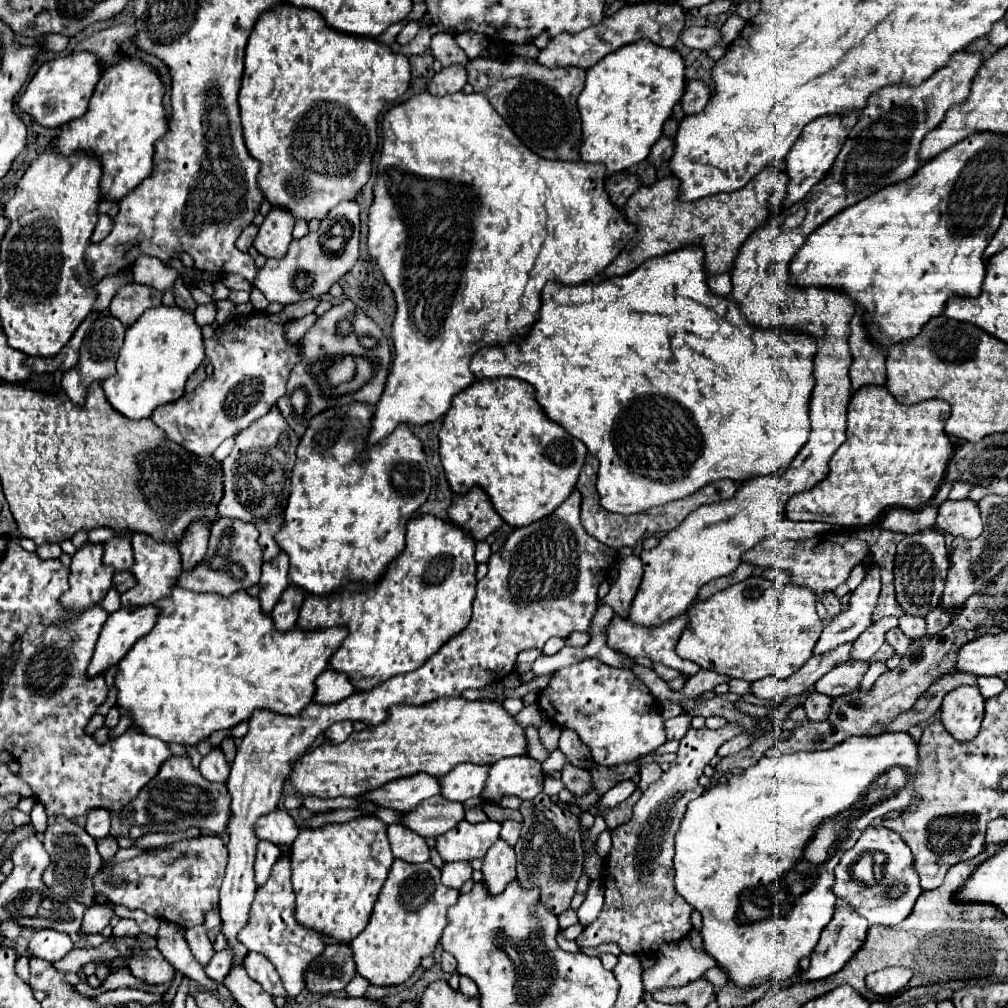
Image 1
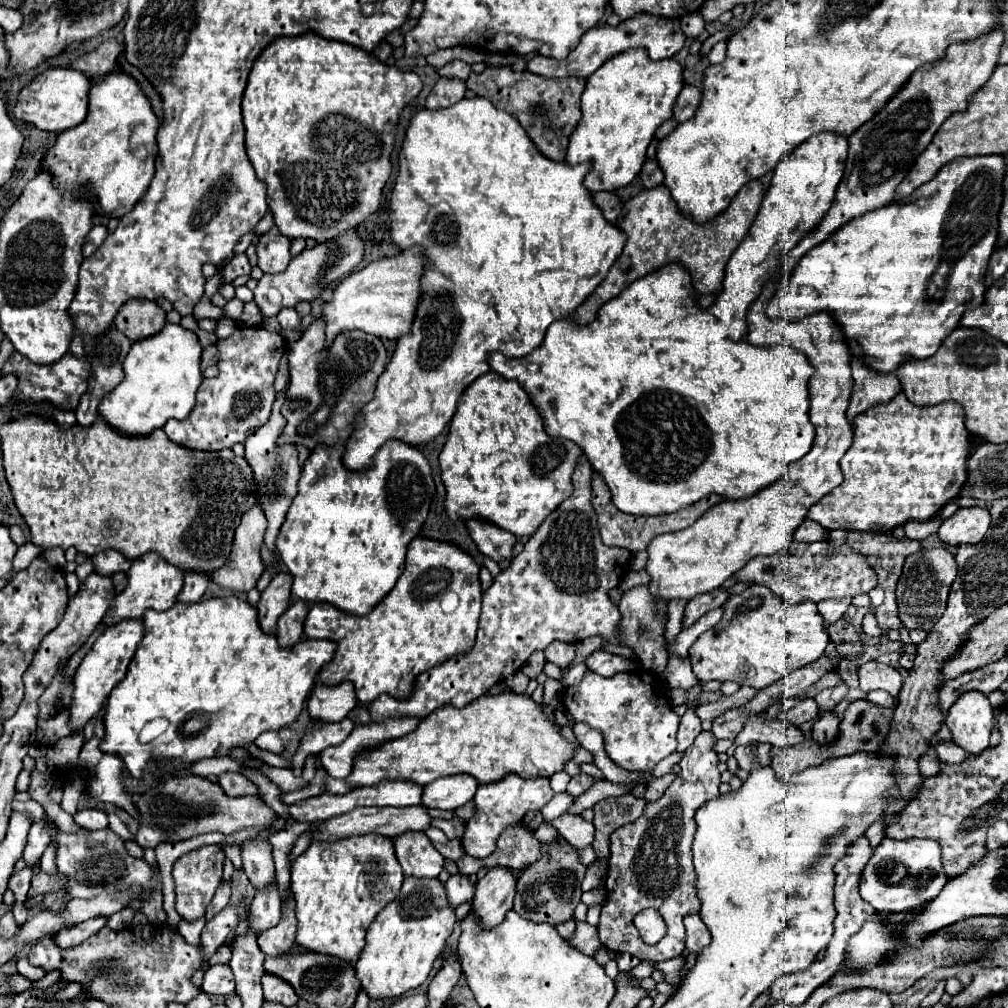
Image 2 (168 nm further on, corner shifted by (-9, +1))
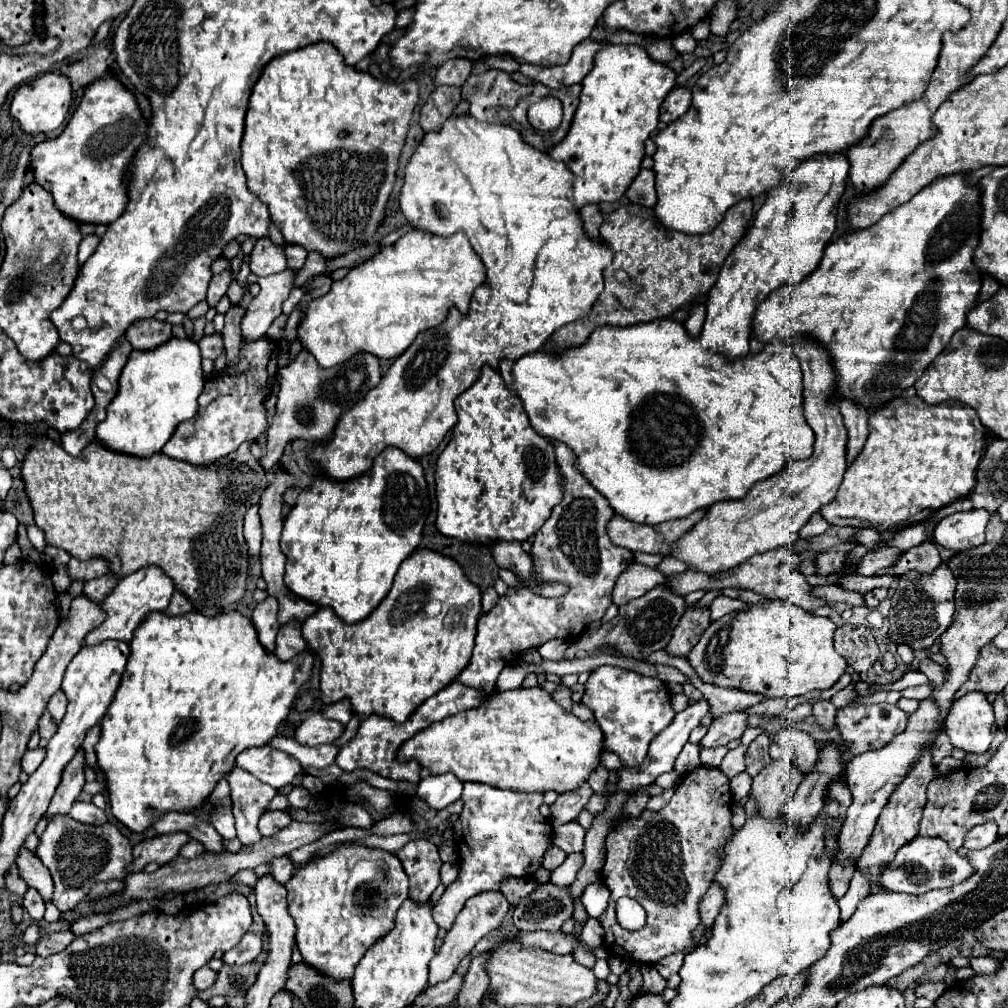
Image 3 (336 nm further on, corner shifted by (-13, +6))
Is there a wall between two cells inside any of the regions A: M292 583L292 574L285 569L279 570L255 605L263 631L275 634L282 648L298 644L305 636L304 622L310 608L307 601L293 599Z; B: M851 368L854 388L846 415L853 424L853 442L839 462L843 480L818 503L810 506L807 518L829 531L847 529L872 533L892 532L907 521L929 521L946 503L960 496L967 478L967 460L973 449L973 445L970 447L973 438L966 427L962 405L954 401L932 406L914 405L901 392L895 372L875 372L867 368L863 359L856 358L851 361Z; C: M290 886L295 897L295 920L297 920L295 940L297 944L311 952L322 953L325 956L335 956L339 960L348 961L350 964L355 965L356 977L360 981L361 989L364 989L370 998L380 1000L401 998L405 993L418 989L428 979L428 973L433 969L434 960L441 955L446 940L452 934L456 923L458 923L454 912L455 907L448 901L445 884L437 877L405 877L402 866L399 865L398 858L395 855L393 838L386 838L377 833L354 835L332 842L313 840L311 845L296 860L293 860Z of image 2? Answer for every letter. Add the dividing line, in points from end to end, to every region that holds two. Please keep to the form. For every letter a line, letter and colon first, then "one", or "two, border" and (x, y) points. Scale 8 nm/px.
A: two, border (292, 598), (288, 606), (277, 618), (275, 634)
B: two, border (900, 392), (890, 400), (875, 404), (860, 413), (853, 419), (853, 423)
C: two, border (405, 877), (397, 894), (373, 918), (366, 929), (364, 944), (355, 964)

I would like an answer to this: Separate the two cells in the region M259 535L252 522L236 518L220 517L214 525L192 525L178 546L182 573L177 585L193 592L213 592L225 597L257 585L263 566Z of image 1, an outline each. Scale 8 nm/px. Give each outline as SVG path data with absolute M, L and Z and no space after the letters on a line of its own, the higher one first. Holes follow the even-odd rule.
M220 517L212 525L208 549L202 562L192 573L181 573L177 585L193 592L213 592L225 597L257 585L263 566L262 551L258 544L259 535L260 532L252 522Z
M194 524L188 529L187 536L178 546L182 573L192 573L202 562L208 549L212 525Z

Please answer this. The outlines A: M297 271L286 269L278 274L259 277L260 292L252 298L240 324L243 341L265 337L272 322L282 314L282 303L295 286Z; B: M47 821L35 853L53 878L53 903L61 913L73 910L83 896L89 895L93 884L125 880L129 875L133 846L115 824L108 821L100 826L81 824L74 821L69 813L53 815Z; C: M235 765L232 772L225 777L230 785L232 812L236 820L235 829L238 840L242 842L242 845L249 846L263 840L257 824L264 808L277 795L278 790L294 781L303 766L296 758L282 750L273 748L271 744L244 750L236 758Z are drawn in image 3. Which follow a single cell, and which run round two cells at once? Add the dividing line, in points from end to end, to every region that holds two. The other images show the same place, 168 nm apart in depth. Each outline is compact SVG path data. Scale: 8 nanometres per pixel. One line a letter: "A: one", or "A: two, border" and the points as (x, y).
A: one
B: one
C: two, border (236, 766), (246, 769), (269, 784), (276, 791)

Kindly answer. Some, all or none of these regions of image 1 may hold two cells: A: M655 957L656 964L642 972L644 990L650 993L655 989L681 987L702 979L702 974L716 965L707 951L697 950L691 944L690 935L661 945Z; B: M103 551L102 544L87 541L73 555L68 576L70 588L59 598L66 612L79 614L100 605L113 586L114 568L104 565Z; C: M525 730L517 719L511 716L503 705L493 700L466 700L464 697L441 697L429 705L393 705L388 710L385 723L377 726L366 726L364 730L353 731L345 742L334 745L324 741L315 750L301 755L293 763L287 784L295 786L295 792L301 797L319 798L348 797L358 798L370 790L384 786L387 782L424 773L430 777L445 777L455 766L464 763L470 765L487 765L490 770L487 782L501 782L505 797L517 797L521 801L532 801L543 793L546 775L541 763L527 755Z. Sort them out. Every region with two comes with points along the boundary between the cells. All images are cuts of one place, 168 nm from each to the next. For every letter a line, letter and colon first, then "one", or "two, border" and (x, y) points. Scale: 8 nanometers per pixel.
A: one
B: one
C: two, border (526, 755), (501, 757), (490, 767)

